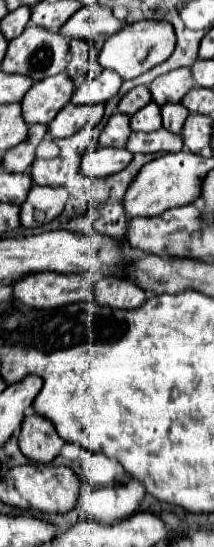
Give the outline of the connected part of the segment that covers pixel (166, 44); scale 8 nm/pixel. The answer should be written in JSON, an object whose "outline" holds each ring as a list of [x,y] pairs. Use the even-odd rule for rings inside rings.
{"outline":[[[139,20],[133,24],[125,24],[119,32],[115,32],[111,38],[107,38],[97,60],[99,60],[101,68],[115,70],[123,80],[133,80],[139,74],[157,66],[159,62],[167,60],[171,56],[173,48],[175,48],[175,32],[169,22]]]}

